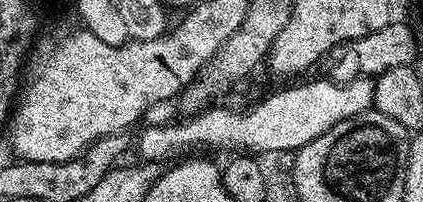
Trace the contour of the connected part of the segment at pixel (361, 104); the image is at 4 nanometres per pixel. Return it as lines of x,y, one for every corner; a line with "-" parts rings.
328,78
321,80
309,80
306,84
293,82
290,88
282,92
273,92
266,100
249,108
246,112
240,112
237,108
217,108
221,106
210,106
204,112
184,119
183,124
165,124
162,128
145,128
141,137
136,137
135,148
141,151
140,159
145,162
165,162
168,156
181,152
184,148
226,148
229,154
244,150
249,154
262,154
261,152
289,152
296,153
297,149
307,146
319,134
327,134
331,126
343,122
347,118
355,118
359,114
370,111
373,108
373,86
374,81
369,78
352,80
336,84

